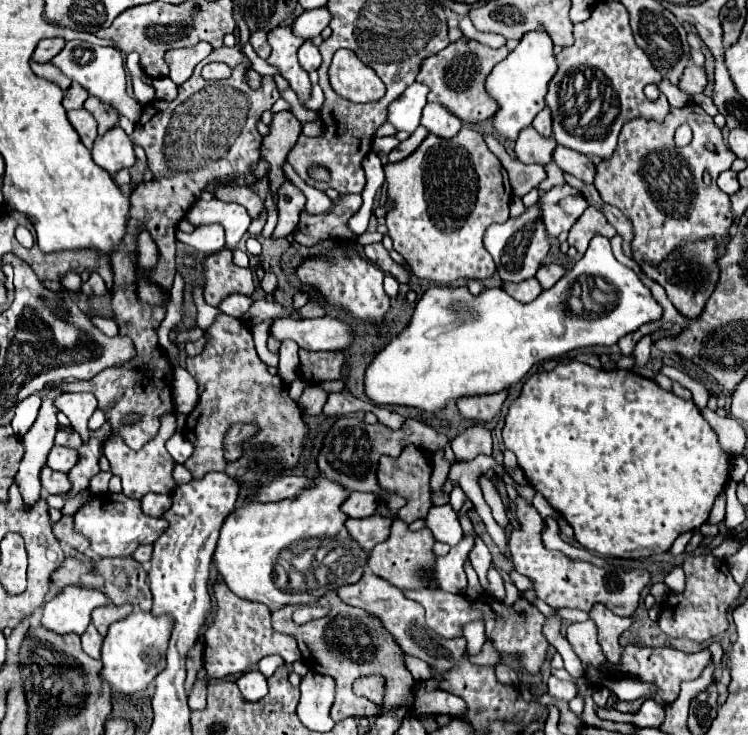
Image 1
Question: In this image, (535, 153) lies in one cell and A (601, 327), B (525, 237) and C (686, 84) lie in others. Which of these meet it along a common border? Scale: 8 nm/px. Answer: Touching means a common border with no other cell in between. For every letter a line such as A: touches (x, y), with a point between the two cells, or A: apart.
A: apart
B: apart
C: apart

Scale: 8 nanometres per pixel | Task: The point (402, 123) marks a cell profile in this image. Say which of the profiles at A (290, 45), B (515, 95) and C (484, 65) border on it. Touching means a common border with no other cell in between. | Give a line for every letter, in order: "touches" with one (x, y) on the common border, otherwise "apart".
A: apart
B: apart
C: touches (426, 85)

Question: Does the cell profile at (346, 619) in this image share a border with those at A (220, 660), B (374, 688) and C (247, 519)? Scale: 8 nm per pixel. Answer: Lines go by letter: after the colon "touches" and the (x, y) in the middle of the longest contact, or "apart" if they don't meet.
A: touches (287, 634)
B: touches (366, 697)
C: touches (284, 606)

